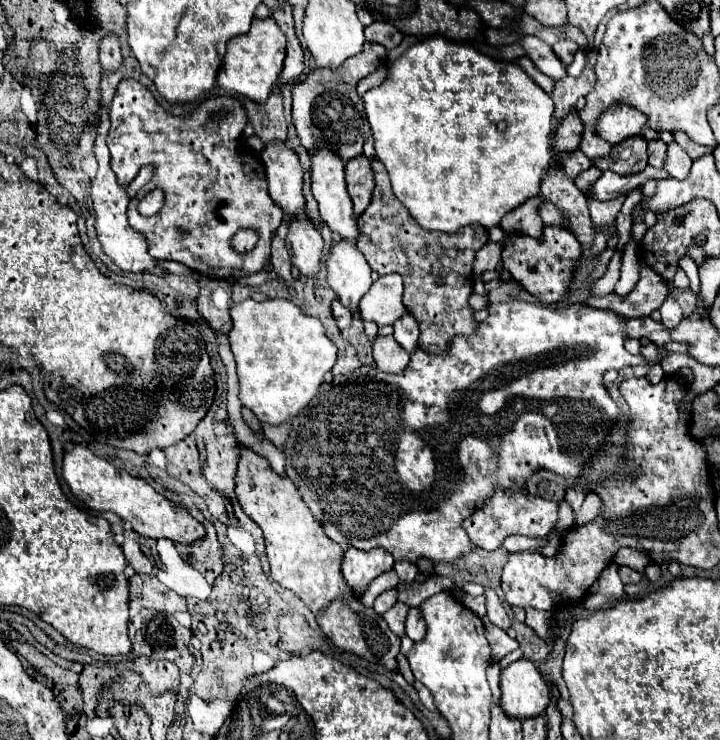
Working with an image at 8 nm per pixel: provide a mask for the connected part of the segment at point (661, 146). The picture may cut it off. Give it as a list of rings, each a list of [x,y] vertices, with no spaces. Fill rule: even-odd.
[[[652,140],[648,142],[648,164],[654,168],[662,168],[664,166],[664,156],[666,156],[666,144],[660,140]],[[654,146],[654,148],[650,148]]]

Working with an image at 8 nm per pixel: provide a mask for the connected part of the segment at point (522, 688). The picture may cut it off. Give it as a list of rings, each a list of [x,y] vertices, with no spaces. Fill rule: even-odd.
[[[524,658],[502,670],[500,690],[502,690],[500,706],[504,708],[504,714],[506,716],[516,716],[516,720],[522,720],[522,722],[528,720],[528,718],[540,716],[546,710],[546,706],[550,704],[550,688],[542,680],[542,676],[540,676],[538,668],[534,666],[534,662],[524,660]]]

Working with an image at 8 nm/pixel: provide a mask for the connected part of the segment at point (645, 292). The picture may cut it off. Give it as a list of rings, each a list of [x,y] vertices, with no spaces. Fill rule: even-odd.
[[[644,262],[640,264],[640,280],[632,288],[628,296],[618,296],[616,292],[606,296],[591,296],[586,300],[590,307],[608,309],[618,312],[626,318],[640,318],[650,316],[660,308],[664,298],[668,296],[668,284]]]

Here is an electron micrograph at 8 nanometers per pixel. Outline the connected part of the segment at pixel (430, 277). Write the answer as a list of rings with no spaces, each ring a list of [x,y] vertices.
[[[372,160],[372,170],[376,188],[370,206],[358,218],[360,238],[356,246],[374,272],[380,276],[398,272],[404,278],[404,306],[420,324],[420,348],[428,354],[442,356],[448,352],[450,340],[456,336],[472,336],[478,328],[468,296],[472,294],[474,284],[472,262],[476,252],[488,242],[486,230],[478,224],[460,228],[456,236],[422,230],[392,194],[384,164]]]

